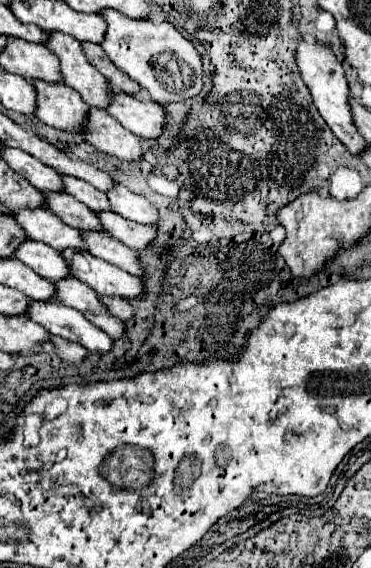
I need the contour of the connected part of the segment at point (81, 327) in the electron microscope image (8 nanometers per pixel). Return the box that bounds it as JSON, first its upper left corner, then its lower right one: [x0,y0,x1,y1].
[27,300,113,354]

